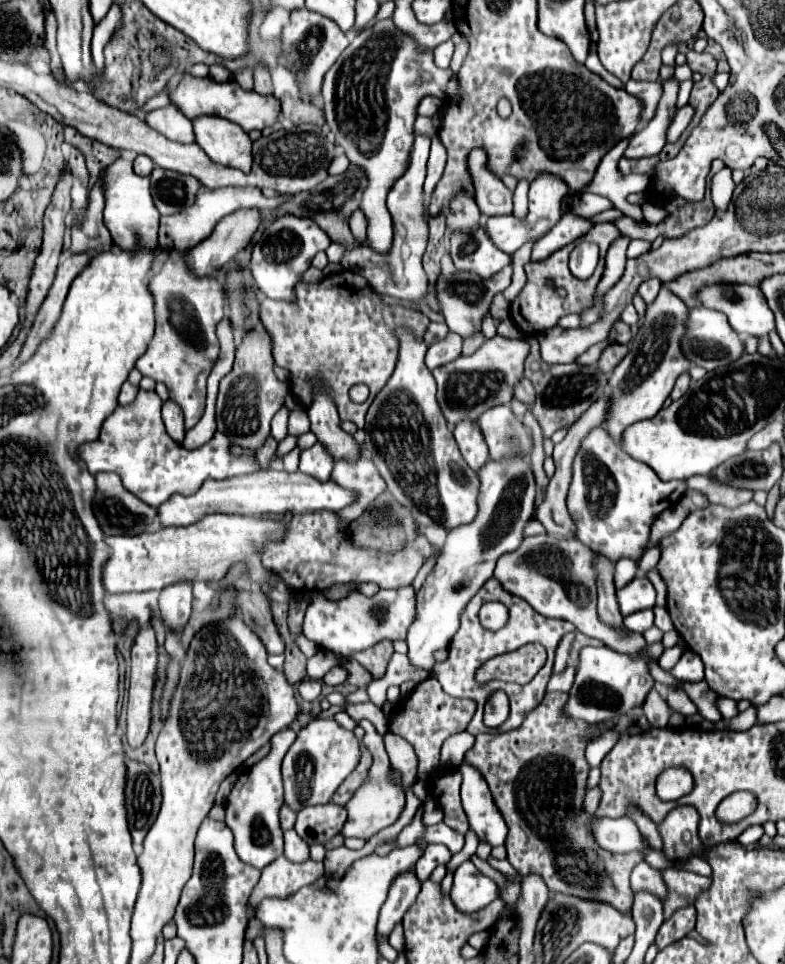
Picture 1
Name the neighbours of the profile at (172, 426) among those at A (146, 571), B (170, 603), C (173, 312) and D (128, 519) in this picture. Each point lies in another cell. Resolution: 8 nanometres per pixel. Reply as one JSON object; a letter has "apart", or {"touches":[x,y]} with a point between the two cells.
{"A":"apart","B":"apart","C":{"touches":[181,411]},"D":"apart"}

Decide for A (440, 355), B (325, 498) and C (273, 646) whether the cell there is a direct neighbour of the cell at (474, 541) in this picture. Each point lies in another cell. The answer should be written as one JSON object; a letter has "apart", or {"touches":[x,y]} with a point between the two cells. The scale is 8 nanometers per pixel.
{"A":"apart","B":"apart","C":"apart"}

